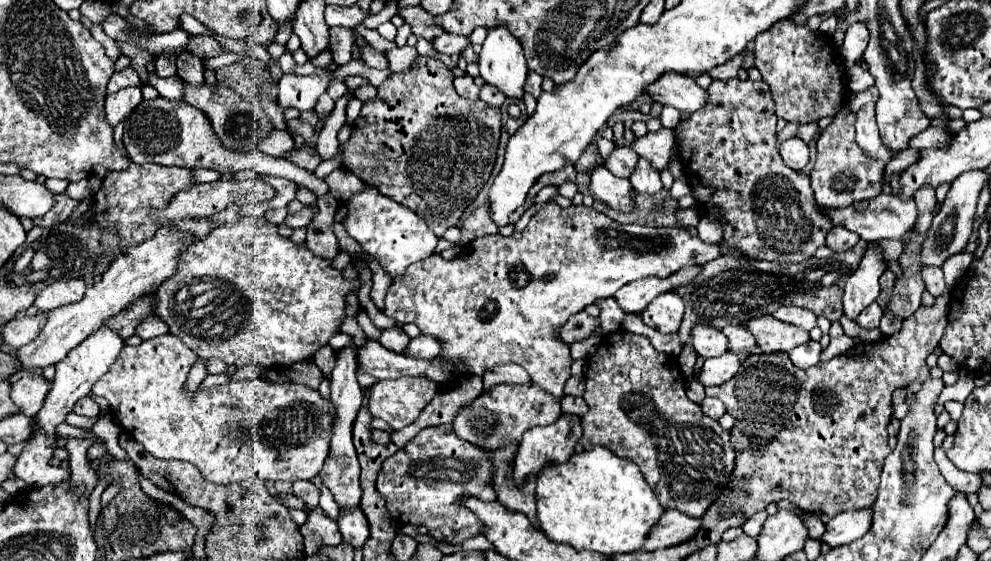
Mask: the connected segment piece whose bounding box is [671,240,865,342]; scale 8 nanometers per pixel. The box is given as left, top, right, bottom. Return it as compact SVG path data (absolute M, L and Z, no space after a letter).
M861 240L855 248L847 252L823 260L809 258L799 264L757 262L749 260L739 252L719 256L717 260L711 260L701 268L693 284L671 290L685 300L685 316L679 328L679 336L683 342L687 342L691 328L695 328L697 324L709 324L717 330L723 330L729 324L745 324L753 318L773 314L779 306L785 304L807 308L817 316L825 316L827 320L839 320L843 314L841 296L845 282L857 270L863 252L865 242Z

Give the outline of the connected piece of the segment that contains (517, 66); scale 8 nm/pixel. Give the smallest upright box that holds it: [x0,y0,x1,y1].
[479,26,527,100]

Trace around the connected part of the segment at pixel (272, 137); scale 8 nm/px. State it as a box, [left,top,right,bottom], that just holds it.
[259,130,293,158]

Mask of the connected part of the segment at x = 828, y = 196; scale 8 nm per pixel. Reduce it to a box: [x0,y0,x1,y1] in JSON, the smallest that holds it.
[811,108,885,208]

